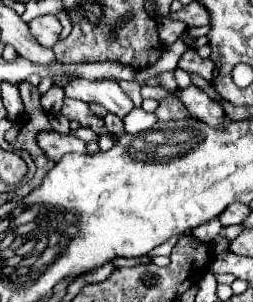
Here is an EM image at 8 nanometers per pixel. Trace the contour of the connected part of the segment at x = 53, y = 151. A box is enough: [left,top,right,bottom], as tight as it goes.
[39,133,87,161]

